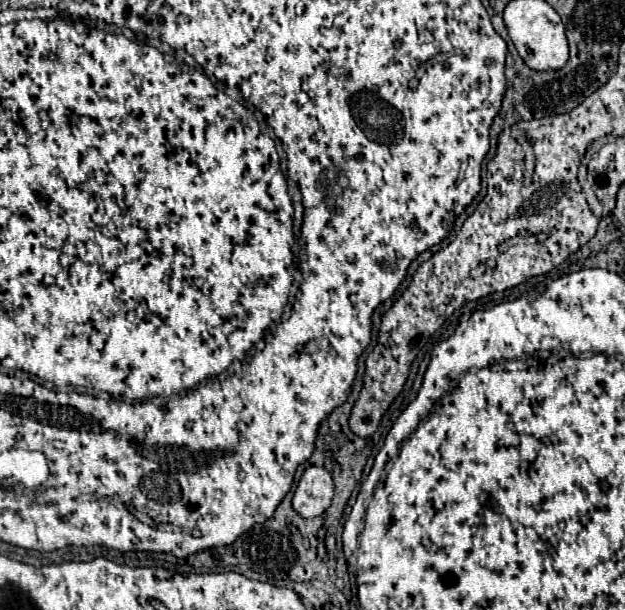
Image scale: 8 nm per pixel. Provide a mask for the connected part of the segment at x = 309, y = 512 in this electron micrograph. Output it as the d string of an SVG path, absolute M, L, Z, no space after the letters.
M311 465L299 479L293 495L293 509L305 519L319 517L331 505L333 493L335 485L331 473L325 467Z

